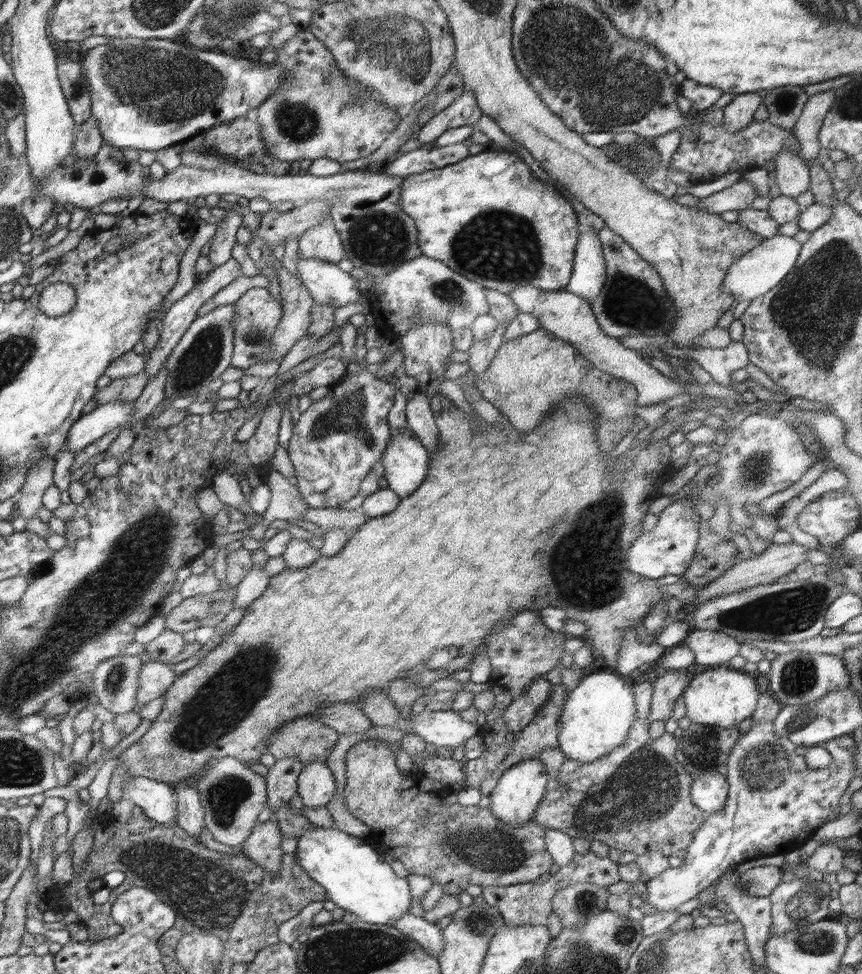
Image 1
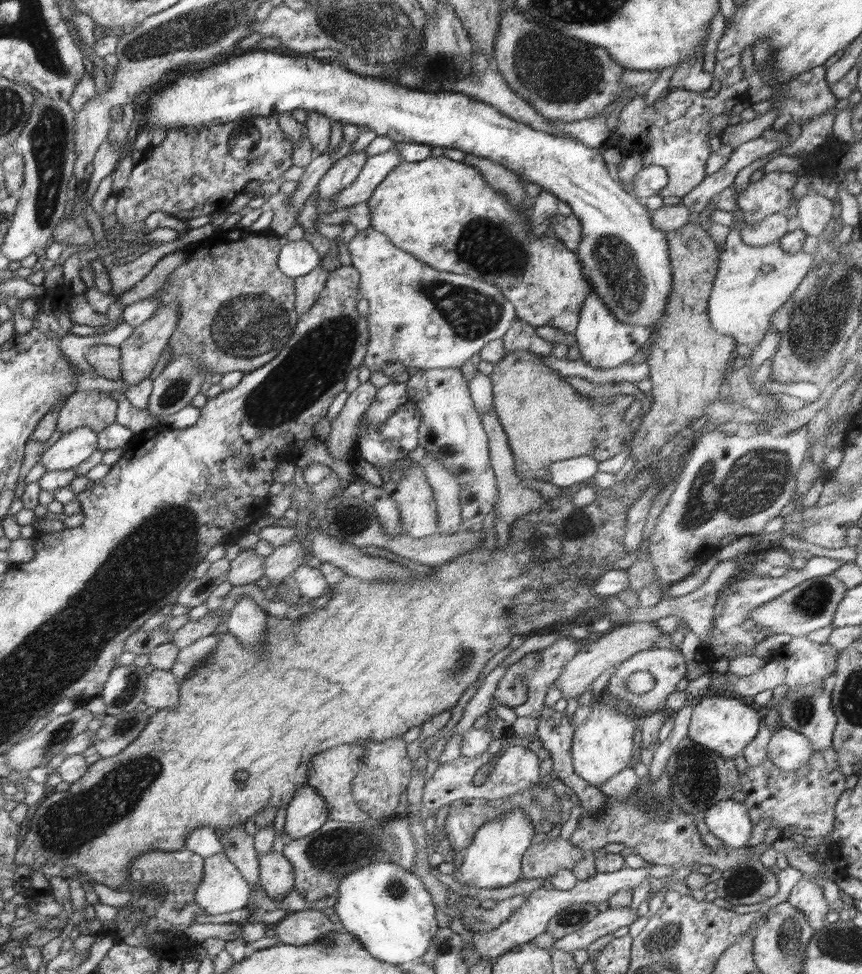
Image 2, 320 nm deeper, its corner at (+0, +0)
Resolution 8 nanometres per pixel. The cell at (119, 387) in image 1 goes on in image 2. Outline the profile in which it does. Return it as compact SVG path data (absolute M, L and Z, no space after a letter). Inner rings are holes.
M78 391L66 398L66 402L60 410L56 428L62 433L70 433L75 428L87 426L94 433L100 433L107 426L116 423L118 403L111 398L110 393L100 391Z

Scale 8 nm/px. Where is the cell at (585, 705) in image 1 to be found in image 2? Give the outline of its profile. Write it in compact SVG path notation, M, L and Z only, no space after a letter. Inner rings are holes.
M607 693L596 697L591 705L588 720L582 725L575 726L571 744L573 769L592 786L600 786L613 776L616 777L631 764L634 754L634 718L628 718L626 707L620 703L612 703Z

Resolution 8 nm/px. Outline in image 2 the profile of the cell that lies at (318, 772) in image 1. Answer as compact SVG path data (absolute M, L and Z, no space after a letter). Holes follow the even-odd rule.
M309 783L295 792L286 809L284 830L289 840L312 834L328 821L326 801Z

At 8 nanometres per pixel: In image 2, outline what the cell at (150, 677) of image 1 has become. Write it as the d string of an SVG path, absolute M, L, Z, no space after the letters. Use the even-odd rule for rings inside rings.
M155 669L146 679L143 702L159 711L174 708L180 698L180 685L171 669Z

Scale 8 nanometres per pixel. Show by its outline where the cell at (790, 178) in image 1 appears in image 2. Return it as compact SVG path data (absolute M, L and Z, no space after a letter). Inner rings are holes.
M814 190L809 193L805 191L796 208L798 208L797 216L801 220L800 228L807 235L819 238L834 216L833 200L818 195Z

